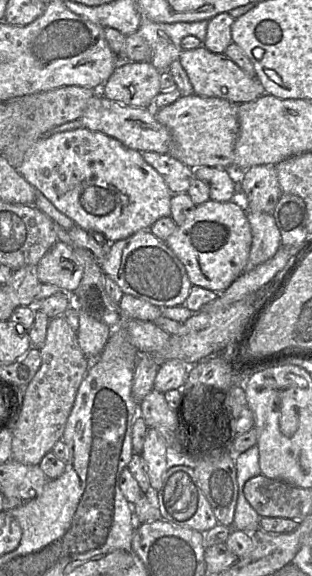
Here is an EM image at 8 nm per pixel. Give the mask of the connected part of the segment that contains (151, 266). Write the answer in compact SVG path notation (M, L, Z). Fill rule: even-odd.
M149 229L139 230L126 239L112 243L109 255L101 267L124 294L158 307L184 305L192 287L183 263L165 241L158 239Z

